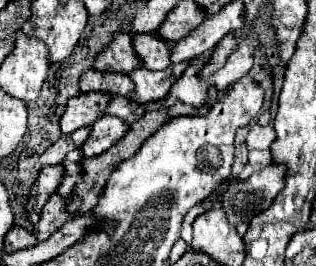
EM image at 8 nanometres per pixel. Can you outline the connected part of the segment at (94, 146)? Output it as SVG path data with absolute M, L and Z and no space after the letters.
M104 115L104 119L98 119L92 125L92 133L86 139L82 151L84 157L96 157L108 151L114 143L118 143L128 131L128 123L114 115Z

